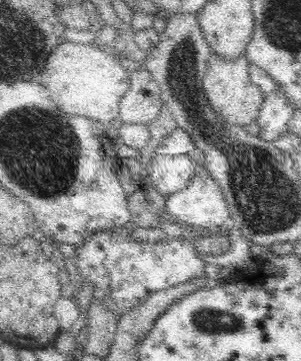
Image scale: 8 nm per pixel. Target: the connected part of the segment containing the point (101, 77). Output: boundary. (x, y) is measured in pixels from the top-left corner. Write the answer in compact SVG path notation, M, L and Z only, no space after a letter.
M64 41L60 43L48 57L46 67L40 73L40 83L46 85L56 105L70 115L84 115L96 121L115 122L119 117L119 103L123 95L130 89L130 72L108 52L94 45L78 45Z

